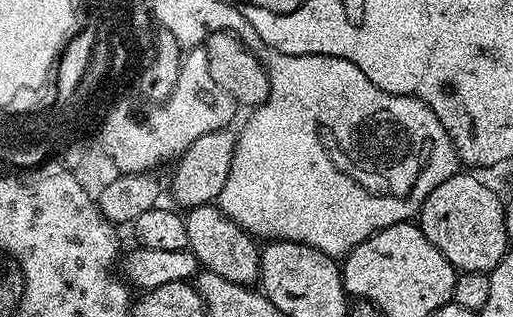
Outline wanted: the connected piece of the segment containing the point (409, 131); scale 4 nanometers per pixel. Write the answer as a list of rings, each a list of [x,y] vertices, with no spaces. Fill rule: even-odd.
[[[276,53],[270,56],[269,65],[267,63],[269,96],[254,110],[257,112],[246,121],[245,128],[237,135],[237,148],[233,151],[231,173],[227,177],[227,185],[223,185],[223,193],[219,200],[219,206],[225,215],[250,235],[261,241],[274,239],[295,241],[303,245],[311,245],[334,257],[344,257],[355,250],[360,243],[367,241],[367,237],[371,237],[376,231],[396,223],[410,222],[420,212],[427,193],[431,193],[435,185],[443,185],[447,177],[458,174],[459,160],[455,145],[447,129],[443,129],[439,117],[435,117],[435,113],[422,99],[417,99],[414,95],[396,95],[379,89],[379,85],[375,85],[371,77],[367,77],[367,73],[359,69],[359,65],[343,57]]]

